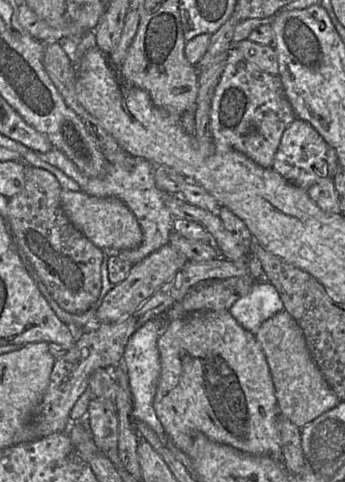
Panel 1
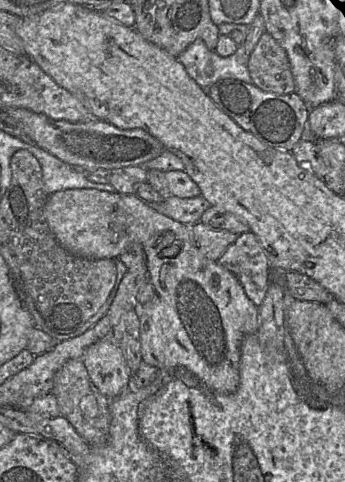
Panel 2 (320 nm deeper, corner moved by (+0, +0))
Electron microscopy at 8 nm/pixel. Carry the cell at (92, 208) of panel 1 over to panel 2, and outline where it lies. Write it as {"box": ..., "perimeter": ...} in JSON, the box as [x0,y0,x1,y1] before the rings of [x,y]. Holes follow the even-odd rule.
{"box":[44,188,259,394],"perimeter":[[[85,188],[61,190],[49,195],[44,215],[59,244],[79,257],[116,259],[127,246],[140,243],[145,252],[148,278],[155,288],[153,299],[135,308],[140,321],[143,361],[158,370],[185,367],[207,387],[222,394],[232,394],[237,390],[240,380],[240,347],[247,335],[257,333],[259,309],[229,270],[199,252],[192,225],[185,225],[157,212],[135,194]]]}

